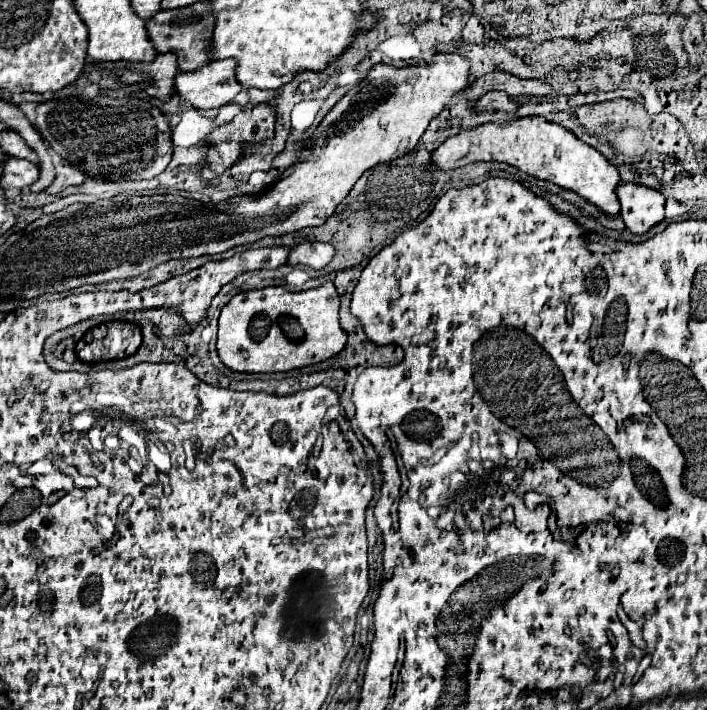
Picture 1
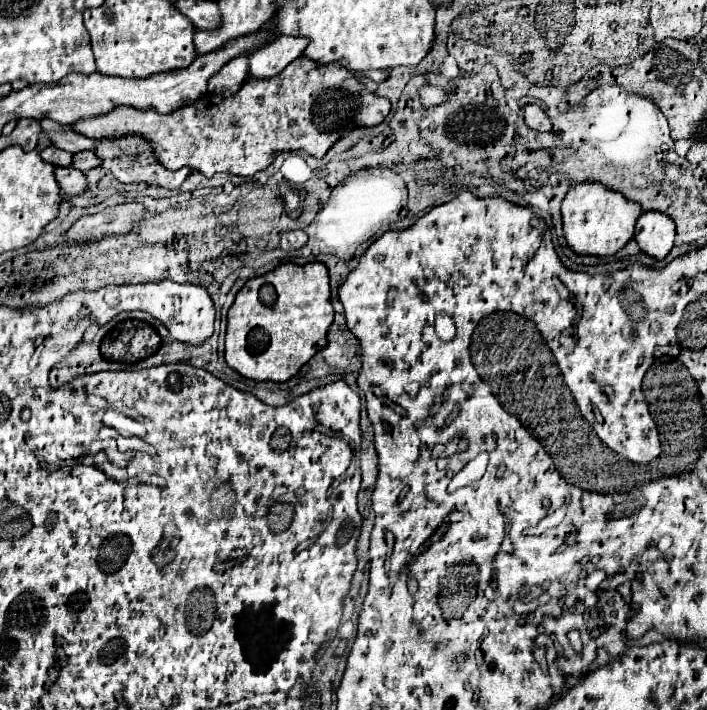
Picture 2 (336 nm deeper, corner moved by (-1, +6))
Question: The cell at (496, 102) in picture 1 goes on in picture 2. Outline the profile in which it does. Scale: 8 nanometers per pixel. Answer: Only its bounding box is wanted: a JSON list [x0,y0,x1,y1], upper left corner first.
[524,103,550,131]

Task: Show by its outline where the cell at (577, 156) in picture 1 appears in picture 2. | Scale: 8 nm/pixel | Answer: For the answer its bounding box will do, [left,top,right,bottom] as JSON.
[562,181,642,255]

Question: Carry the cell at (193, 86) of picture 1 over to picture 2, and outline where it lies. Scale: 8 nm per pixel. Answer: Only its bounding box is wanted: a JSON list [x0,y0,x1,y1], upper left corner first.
[248,37,308,79]

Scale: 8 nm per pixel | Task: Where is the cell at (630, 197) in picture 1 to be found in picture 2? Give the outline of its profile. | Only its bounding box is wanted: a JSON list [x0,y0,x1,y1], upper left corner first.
[636,211,674,259]

